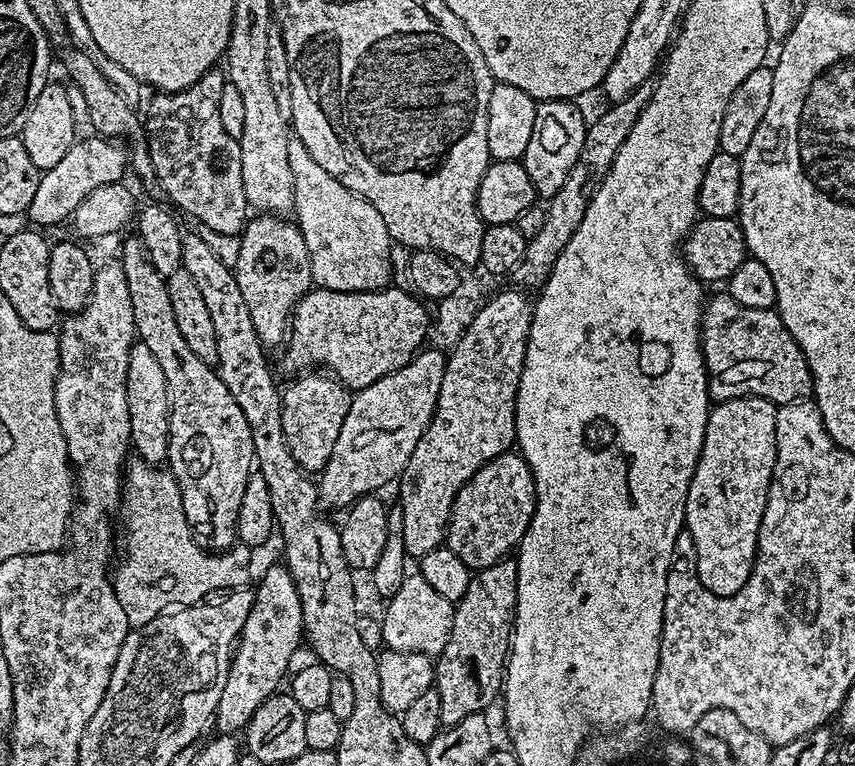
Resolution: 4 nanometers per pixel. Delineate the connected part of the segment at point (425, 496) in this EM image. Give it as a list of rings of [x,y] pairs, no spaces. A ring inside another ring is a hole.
[[[511,287],[506,292],[497,291],[484,301],[461,340],[447,353],[433,418],[399,476],[398,505],[402,510],[402,537],[409,557],[421,558],[445,543],[448,520],[452,517],[457,494],[481,466],[489,464],[516,444],[516,395],[526,358],[534,304],[527,291]]]

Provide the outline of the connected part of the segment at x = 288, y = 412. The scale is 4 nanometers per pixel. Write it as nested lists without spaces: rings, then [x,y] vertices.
[[[300,374],[287,389],[283,389],[280,397],[280,409],[282,410],[282,434],[286,436],[286,446],[290,454],[294,456],[294,462],[309,474],[319,474],[330,461],[330,454],[333,453],[334,442],[341,433],[342,422],[350,411],[353,393],[345,388],[339,380],[328,374]]]

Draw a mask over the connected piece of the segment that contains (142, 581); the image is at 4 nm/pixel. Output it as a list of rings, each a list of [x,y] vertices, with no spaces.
[[[171,474],[158,477],[156,485],[148,484],[145,488],[140,488],[138,477],[130,476],[126,480],[127,503],[129,500],[132,504],[141,504],[140,508],[132,508],[128,512],[128,528],[132,531],[128,536],[128,557],[117,568],[115,565],[111,582],[118,602],[122,602],[122,610],[126,610],[126,618],[132,628],[140,628],[173,606],[199,604],[205,598],[211,597],[208,595],[218,591],[219,588],[235,590],[245,587],[246,583],[237,579],[237,572],[244,572],[244,568],[240,568],[240,560],[236,560],[236,552],[233,547],[217,554],[198,547],[194,542],[188,529],[186,514],[182,510],[180,487]]]

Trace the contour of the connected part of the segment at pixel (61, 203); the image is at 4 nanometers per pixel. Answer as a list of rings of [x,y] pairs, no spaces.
[[[89,136],[72,144],[65,157],[56,166],[45,169],[39,180],[37,193],[30,202],[26,218],[38,228],[64,223],[76,212],[77,207],[99,186],[119,183],[128,170],[127,151],[115,141],[101,136]]]

